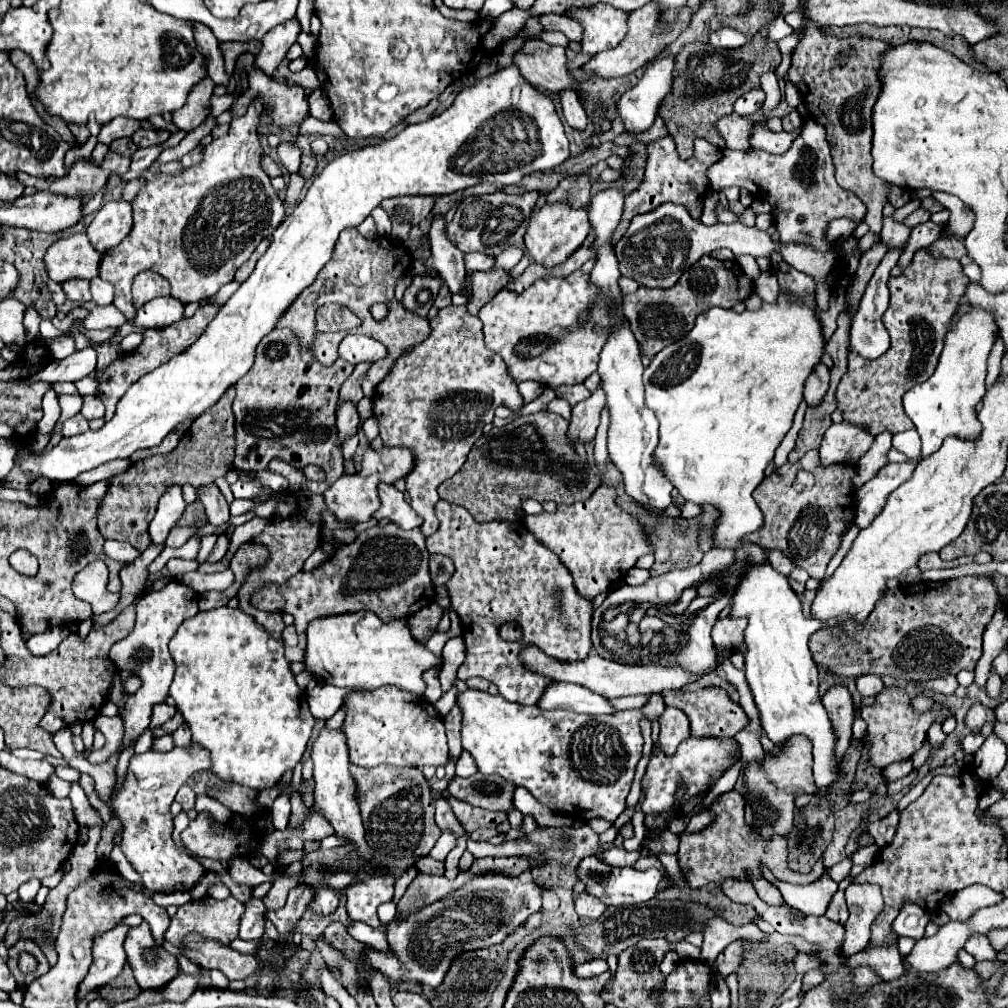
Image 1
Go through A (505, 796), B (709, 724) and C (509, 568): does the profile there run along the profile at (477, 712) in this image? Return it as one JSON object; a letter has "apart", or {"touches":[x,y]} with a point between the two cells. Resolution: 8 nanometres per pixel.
{"A":{"touches":[499,776]},"B":{"touches":[663,699]},"C":{"touches":[515,702]}}

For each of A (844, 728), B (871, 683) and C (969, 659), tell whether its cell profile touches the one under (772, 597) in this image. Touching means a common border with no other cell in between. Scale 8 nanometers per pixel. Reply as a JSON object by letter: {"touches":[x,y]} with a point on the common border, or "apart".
{"A":{"touches":[832,725]},"B":"apart","C":{"touches":[809,639]}}

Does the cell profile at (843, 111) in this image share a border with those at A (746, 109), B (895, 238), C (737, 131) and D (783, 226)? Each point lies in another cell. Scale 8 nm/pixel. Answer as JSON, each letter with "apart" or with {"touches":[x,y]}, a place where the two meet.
{"A":"apart","B":{"touches":[880,229]},"C":"apart","D":{"touches":[834,167]}}

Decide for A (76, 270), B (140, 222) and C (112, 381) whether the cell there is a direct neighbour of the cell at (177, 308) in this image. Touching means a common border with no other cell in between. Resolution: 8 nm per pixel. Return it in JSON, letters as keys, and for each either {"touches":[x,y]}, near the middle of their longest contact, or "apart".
{"A":"apart","B":{"touches":[177,300]},"C":{"touches":[165,326]}}

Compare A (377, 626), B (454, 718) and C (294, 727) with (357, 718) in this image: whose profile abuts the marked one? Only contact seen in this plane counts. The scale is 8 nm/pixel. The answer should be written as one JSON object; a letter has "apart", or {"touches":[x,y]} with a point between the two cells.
{"A":{"touches":[392,685]},"B":{"touches":[446,741]},"C":"apart"}

